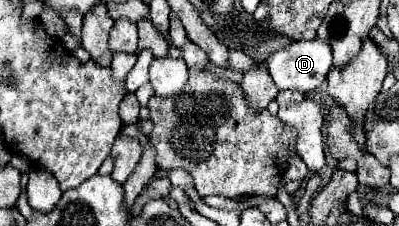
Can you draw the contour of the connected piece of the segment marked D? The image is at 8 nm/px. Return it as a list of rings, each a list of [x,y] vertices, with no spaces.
[[[318,38],[300,40],[300,42],[290,44],[284,50],[274,52],[272,56],[268,56],[264,64],[266,64],[274,84],[278,86],[278,90],[292,88],[292,90],[300,90],[300,92],[310,92],[326,80],[326,74],[330,72],[330,66],[332,66],[332,52],[330,52],[330,44],[326,44],[324,40],[318,40]]]

